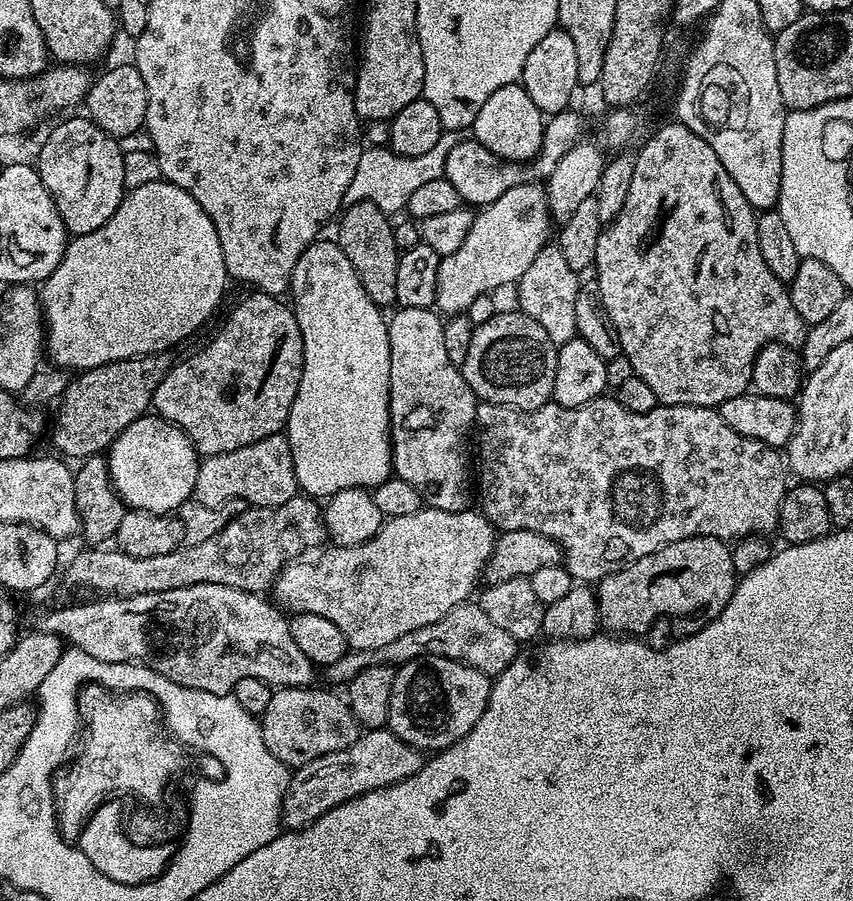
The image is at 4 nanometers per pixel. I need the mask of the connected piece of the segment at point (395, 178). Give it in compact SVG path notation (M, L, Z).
M445 130L438 138L438 143L427 154L418 154L418 158L399 156L388 146L365 147L358 158L358 170L354 170L354 178L350 181L350 186L344 195L344 204L370 202L383 212L395 214L395 212L401 211L403 213L410 202L410 196L418 186L443 177L446 158L450 154L450 150L454 150L454 146L461 143L461 140L460 132Z

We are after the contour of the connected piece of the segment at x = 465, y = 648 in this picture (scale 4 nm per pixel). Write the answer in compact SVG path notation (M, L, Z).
M465 602L459 604L454 610L450 610L450 614L446 614L446 618L442 618L430 626L422 626L422 630L410 630L410 634L402 634L402 638L394 638L394 642L389 642L388 645L382 646L378 650L345 652L342 658L338 658L338 662L327 665L326 672L334 683L340 684L336 686L344 686L372 664L399 666L408 660L417 660L420 656L441 656L470 666L490 678L495 678L502 670L506 670L506 666L510 666L517 651L518 641L510 638L510 634L506 634L506 630L500 629L492 619L486 618L486 610L482 610L479 603Z

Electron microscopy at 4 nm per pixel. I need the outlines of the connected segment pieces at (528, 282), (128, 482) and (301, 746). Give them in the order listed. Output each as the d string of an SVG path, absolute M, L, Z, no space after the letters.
M549 242L542 250L538 250L538 255L535 256L534 262L530 262L526 274L522 274L522 278L514 285L516 296L520 299L519 311L534 318L534 322L538 322L538 326L542 326L546 334L550 334L550 338L557 346L577 339L574 301L578 298L581 283L578 273L570 270L559 243Z
M155 414L131 422L106 452L114 490L128 508L147 512L172 512L193 499L201 457L190 438L178 426Z
M316 687L275 689L266 710L258 717L266 750L270 750L270 754L274 754L280 764L288 765L292 770L301 768L306 762L314 762L314 758L322 758L322 754L346 750L346 746L350 746L362 735L360 723L354 718L347 699L341 693L339 696L336 692Z

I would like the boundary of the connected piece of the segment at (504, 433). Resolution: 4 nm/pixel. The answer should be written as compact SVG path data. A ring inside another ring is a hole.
M605 394L582 406L567 408L555 402L544 404L532 412L521 412L519 408L508 408L505 404L477 403L474 427L475 439L480 439L480 474L478 470L478 508L492 527L500 532L510 530L534 530L534 534L546 534L562 549L562 563L576 582L599 582L610 574L622 570L630 562L646 554L654 554L670 542L678 542L691 536L709 536L725 542L737 542L747 536L775 533L780 522L782 498L789 490L790 476L786 471L786 460L777 449L766 446L754 438L730 430L722 422L719 411L702 406L660 404L646 414L634 414L626 410L615 398Z

